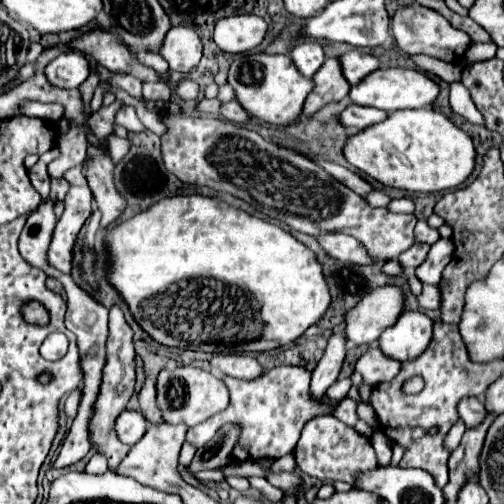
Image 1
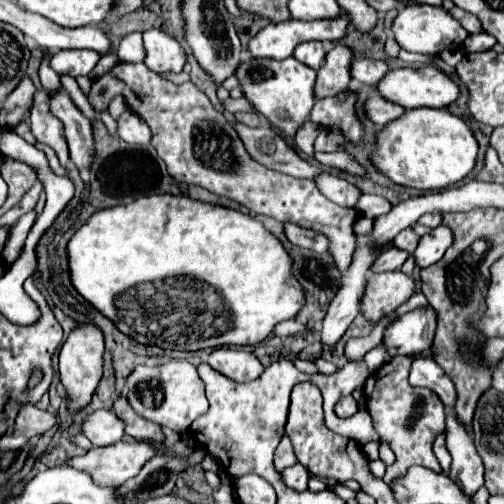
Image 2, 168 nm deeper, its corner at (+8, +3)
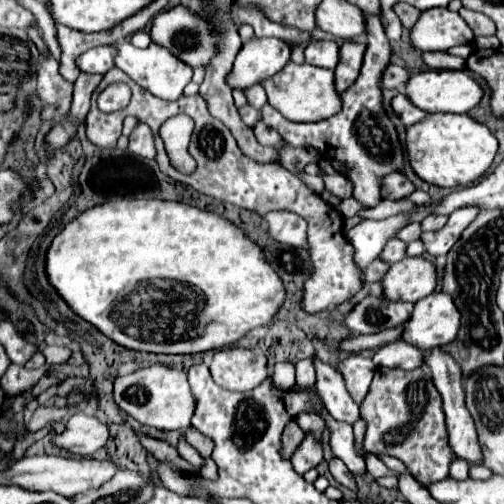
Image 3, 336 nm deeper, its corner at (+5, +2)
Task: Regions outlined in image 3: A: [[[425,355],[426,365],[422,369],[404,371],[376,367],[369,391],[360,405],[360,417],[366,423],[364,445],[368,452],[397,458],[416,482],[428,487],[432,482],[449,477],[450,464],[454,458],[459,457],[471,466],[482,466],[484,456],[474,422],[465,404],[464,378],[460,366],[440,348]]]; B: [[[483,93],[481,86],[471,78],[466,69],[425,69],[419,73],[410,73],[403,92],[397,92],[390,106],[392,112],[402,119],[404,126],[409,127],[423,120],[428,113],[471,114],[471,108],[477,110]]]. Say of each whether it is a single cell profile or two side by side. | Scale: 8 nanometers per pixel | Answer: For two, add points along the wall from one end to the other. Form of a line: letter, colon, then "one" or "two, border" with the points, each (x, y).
A: two, border (425, 365), (441, 398), (447, 441), (456, 456)
B: two, border (403, 91), (404, 95), (415, 105), (428, 112)

